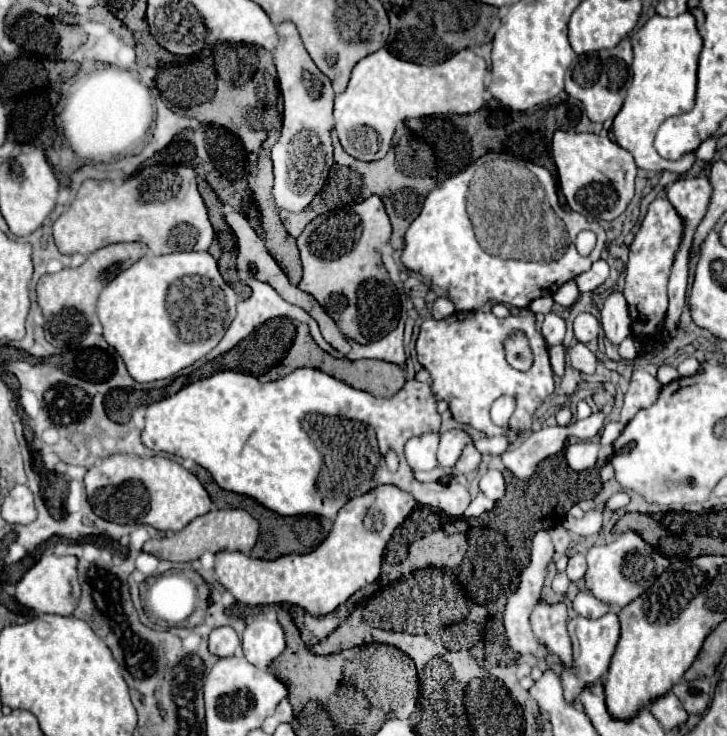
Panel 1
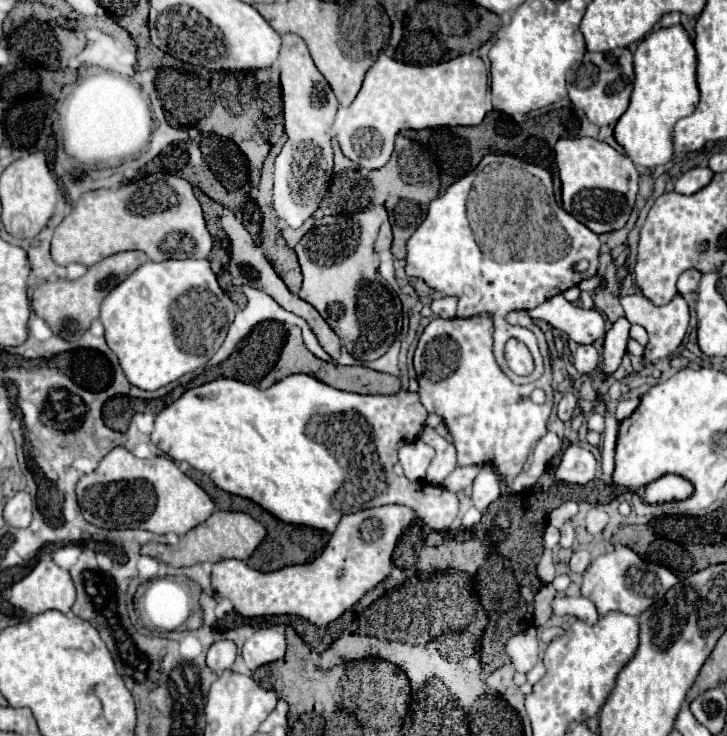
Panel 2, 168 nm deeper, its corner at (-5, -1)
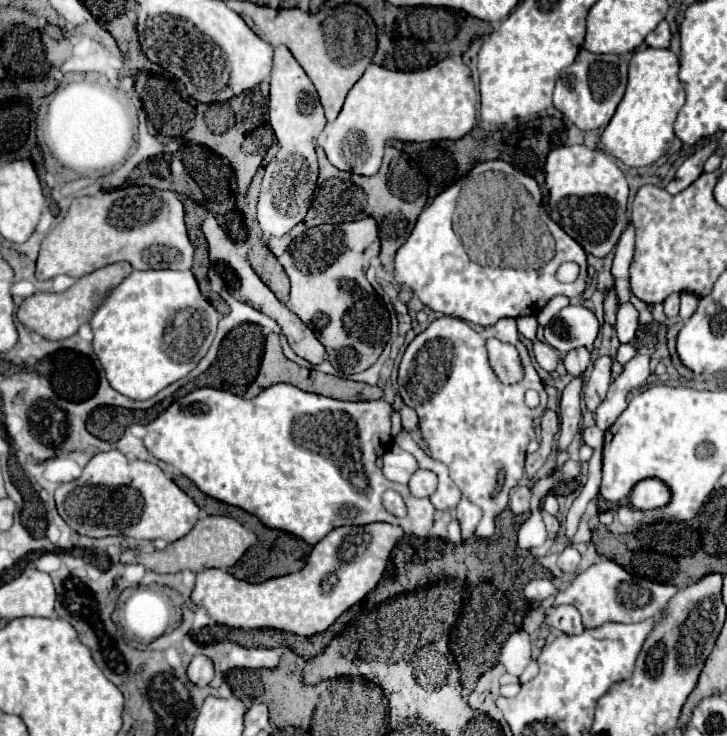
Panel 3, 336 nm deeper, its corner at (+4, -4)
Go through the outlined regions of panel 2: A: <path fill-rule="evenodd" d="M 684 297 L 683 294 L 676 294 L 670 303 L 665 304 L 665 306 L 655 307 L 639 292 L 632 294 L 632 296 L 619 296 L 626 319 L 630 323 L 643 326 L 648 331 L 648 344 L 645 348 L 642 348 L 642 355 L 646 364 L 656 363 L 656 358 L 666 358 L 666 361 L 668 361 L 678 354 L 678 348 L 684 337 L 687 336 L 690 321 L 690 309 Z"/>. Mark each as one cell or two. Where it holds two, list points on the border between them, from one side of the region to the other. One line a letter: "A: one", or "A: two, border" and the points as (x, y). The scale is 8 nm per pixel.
A: one

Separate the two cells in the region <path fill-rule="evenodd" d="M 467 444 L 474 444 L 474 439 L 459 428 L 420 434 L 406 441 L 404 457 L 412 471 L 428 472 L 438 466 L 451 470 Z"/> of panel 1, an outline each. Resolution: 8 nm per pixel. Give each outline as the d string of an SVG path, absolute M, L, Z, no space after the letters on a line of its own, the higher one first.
M461 429L441 430L437 450L439 466L451 470L459 460L463 448L474 444L474 439Z
M440 432L420 434L404 445L404 457L412 471L428 472L439 466L437 450Z

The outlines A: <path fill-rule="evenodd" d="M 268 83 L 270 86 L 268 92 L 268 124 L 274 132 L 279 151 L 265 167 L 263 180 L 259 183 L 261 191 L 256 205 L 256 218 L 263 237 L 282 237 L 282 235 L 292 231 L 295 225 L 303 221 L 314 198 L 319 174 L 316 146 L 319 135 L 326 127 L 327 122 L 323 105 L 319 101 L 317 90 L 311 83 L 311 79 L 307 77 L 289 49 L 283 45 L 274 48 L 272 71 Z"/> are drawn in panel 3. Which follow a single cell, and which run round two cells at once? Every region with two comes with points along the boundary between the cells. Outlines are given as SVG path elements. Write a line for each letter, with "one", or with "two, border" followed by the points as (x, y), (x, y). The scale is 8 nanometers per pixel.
A: one

